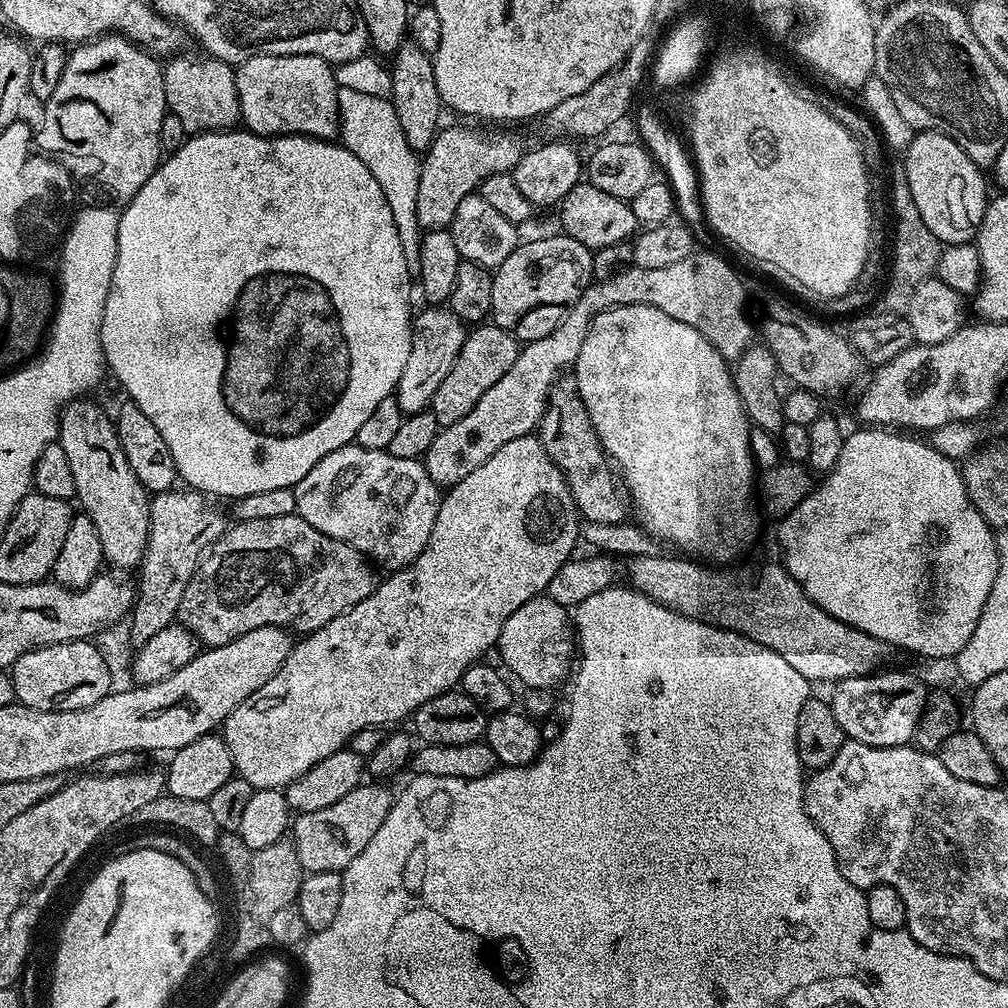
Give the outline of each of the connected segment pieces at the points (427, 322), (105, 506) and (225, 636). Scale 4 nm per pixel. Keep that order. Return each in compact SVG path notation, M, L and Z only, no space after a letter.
M428 306L425 312L415 317L412 322L412 341L410 342L410 358L406 358L406 366L402 369L402 378L398 382L394 399L406 414L423 412L431 405L434 390L442 386L442 378L450 374L450 366L454 366L454 358L462 350L464 340L469 334L463 320L457 318L447 306Z
M77 398L65 404L60 414L58 443L66 450L74 474L76 500L84 507L83 515L94 522L105 561L116 570L139 569L150 534L150 493L130 470L130 462L126 462L113 417L103 412L95 399Z
M293 514L291 516L283 516L282 518L241 520L233 523L228 531L208 549L204 559L200 561L194 578L188 583L186 590L182 594L178 620L179 623L183 624L184 627L190 629L196 635L196 639L201 645L210 648L222 646L242 634L250 634L250 630L258 630L258 626L278 626L279 628L287 628L296 634L316 632L322 626L326 626L326 622L330 622L334 618L346 614L346 610L358 606L358 602L365 600L376 589L378 576L375 576L372 571L374 571L374 568L368 557L363 556L358 550L354 550L354 546L350 546L346 542L335 540L318 530L314 530L314 526L310 526L310 522L306 522L301 516Z

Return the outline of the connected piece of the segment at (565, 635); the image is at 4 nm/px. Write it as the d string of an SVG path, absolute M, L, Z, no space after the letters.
M541 594L523 604L502 626L502 634L498 645L498 653L504 659L503 667L507 669L513 677L524 680L527 676L537 676L537 681L548 682L546 680L553 676L560 680L568 672L568 663L574 660L574 620L569 609L563 608L558 602L554 602L546 594Z

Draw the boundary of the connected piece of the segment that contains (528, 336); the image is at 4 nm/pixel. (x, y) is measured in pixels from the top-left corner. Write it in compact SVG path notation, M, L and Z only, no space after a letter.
M557 234L557 236L544 236L541 240L521 242L519 246L492 272L492 311L491 323L497 324L502 330L506 330L517 341L527 342L546 338L562 318L582 298L582 294L593 283L592 276L593 249L582 246L582 242L574 242L574 238Z

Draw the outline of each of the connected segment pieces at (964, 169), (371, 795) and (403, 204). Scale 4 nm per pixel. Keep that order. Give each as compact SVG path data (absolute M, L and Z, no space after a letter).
M916 132L903 153L902 163L904 173L910 182L910 194L914 194L914 206L918 206L918 214L922 214L922 222L930 229L930 234L940 240L941 245L966 244L976 239L976 232L988 208L990 191L984 185L984 176L981 165L975 162L946 134L937 132Z
M362 783L350 790L342 802L334 802L334 806L326 806L326 810L310 810L295 817L290 828L290 840L296 846L300 867L305 873L343 873L350 862L370 846L370 838L374 838L374 834L378 834L378 826L386 822L386 814L390 814L394 799L394 792L380 784L383 783Z
M339 87L337 94L340 116L338 136L341 143L365 163L366 170L370 171L381 187L390 214L393 215L405 257L408 252L420 252L422 230L417 218L417 204L421 163L417 153L406 142L392 102L387 97L375 98L350 87Z

